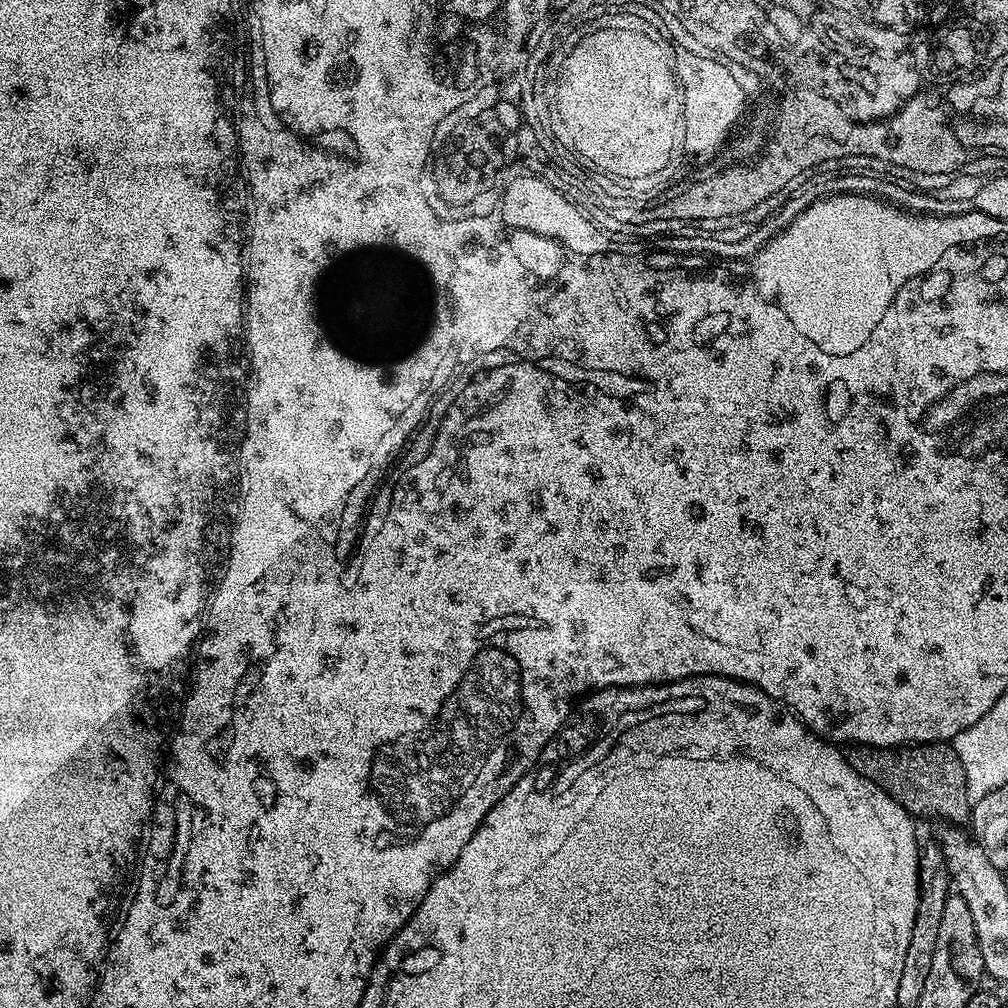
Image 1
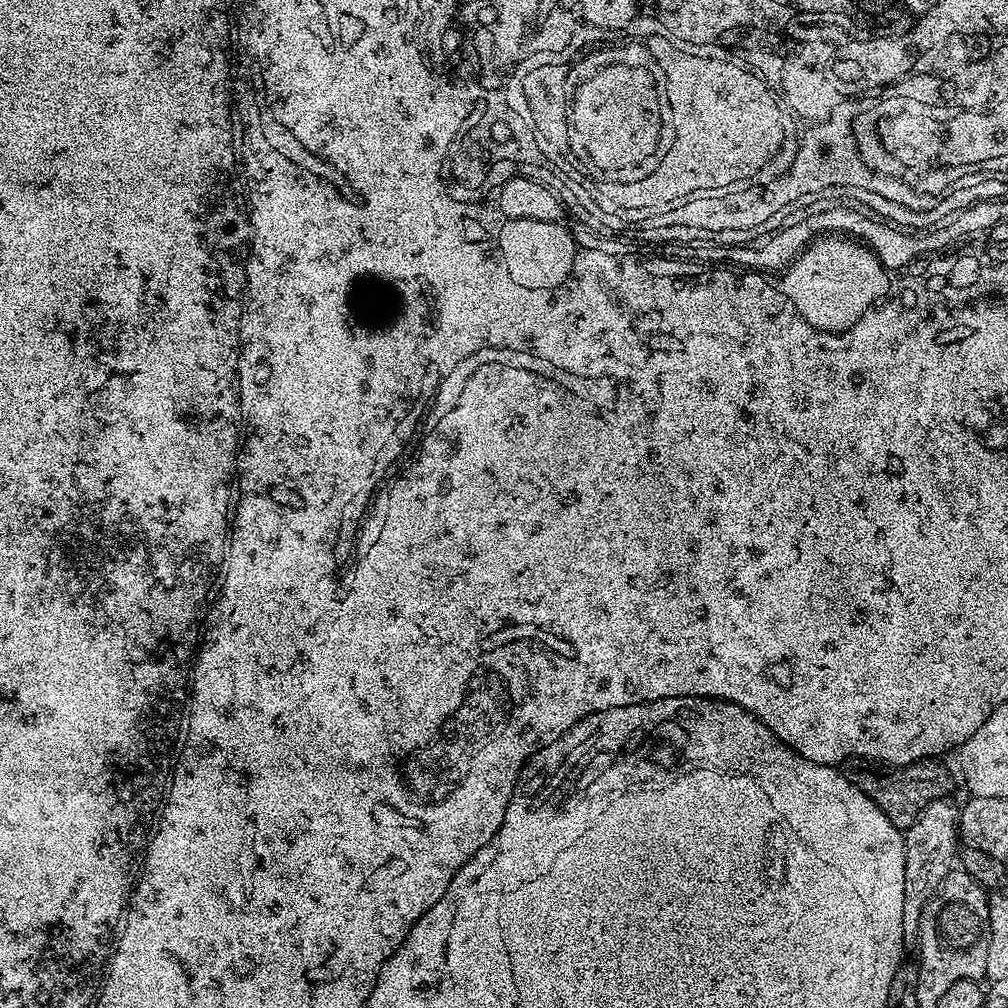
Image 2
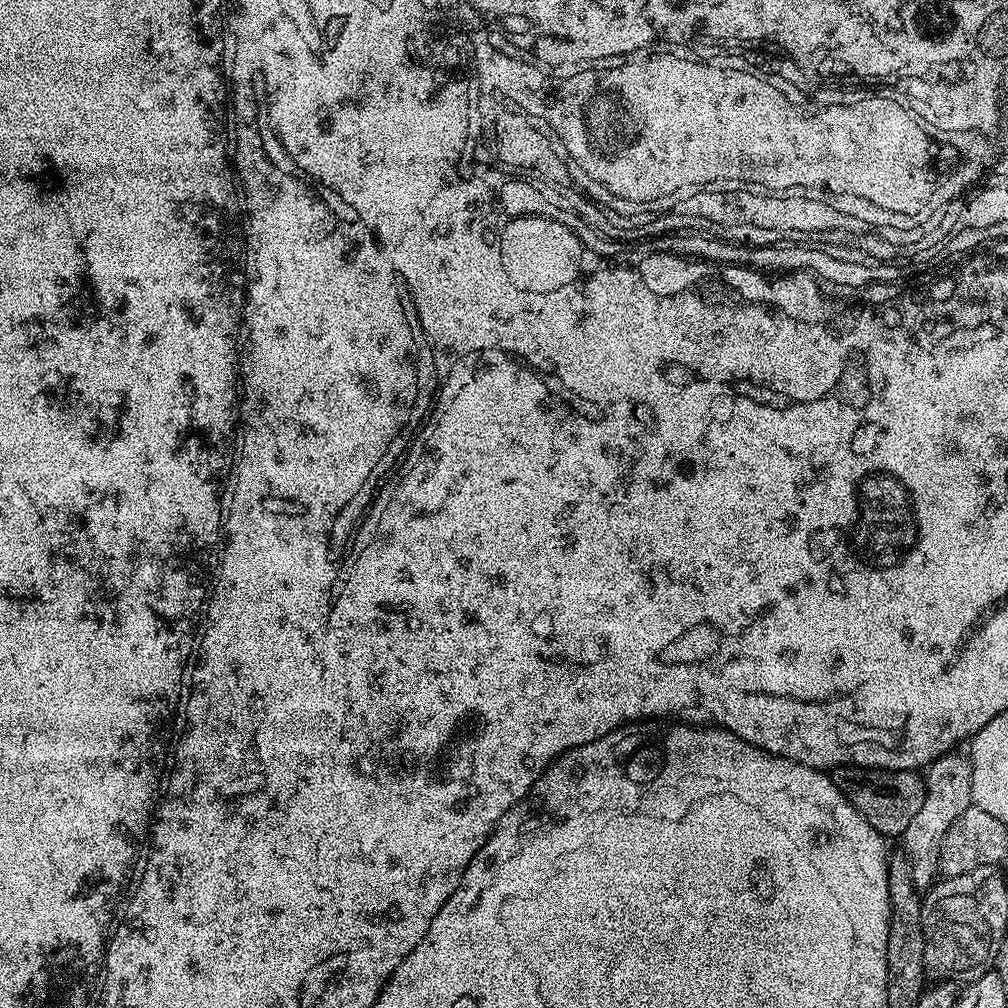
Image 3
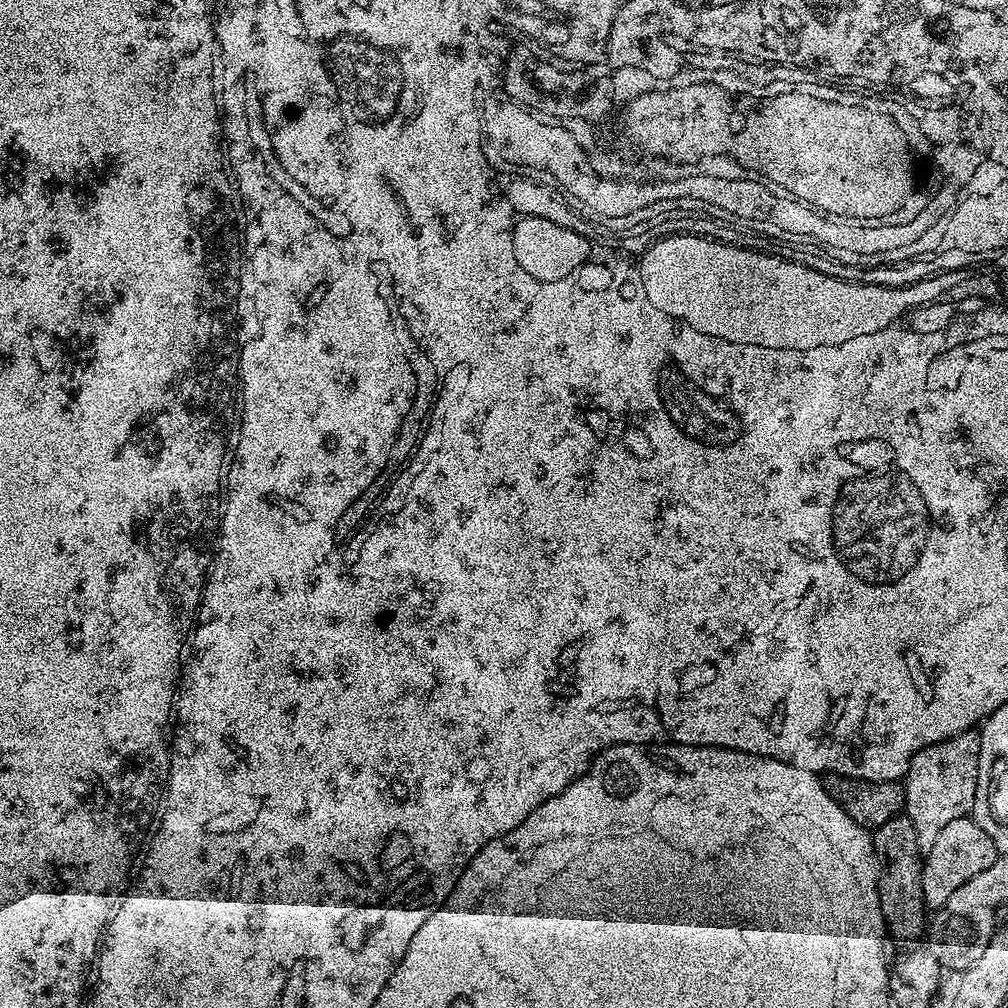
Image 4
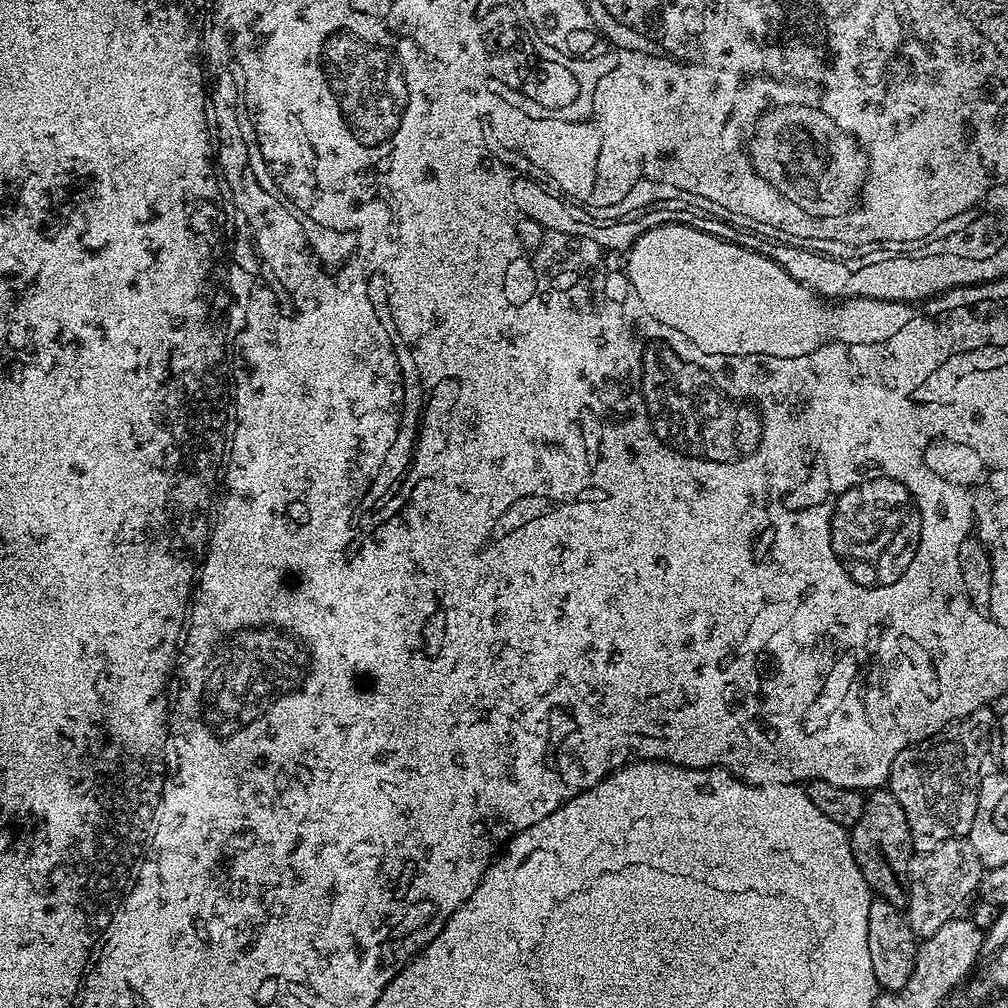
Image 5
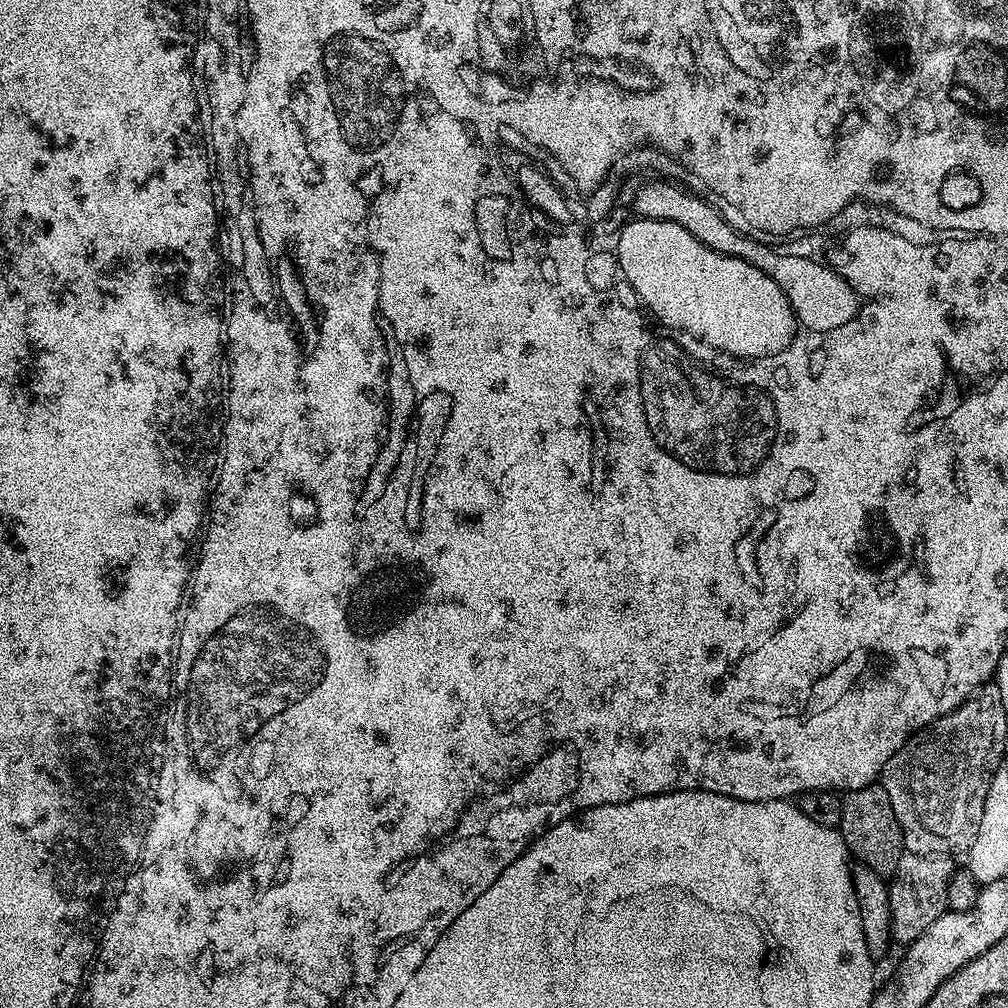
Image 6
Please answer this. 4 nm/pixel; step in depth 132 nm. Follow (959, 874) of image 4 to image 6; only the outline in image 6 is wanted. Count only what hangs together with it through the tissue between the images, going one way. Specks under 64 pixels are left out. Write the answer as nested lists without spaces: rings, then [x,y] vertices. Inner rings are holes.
[[[905,851],[888,885],[892,938],[897,945],[912,944],[948,908],[948,887],[952,881],[954,860],[951,856],[919,856]]]

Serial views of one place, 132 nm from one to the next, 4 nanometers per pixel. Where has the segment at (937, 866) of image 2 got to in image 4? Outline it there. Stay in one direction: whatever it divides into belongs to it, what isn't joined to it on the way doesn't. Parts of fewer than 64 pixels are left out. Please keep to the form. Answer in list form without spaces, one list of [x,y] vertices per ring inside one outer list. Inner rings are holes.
[[[975,731],[963,732],[949,740],[926,746],[913,754],[902,777],[903,811],[914,822],[918,846],[926,850],[934,846],[934,838],[942,834],[942,826],[971,813],[978,786],[980,738]]]

